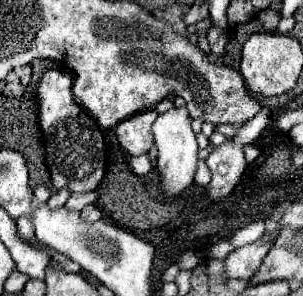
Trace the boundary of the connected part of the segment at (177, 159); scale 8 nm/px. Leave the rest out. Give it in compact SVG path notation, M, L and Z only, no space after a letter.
M186 106L184 108L170 108L168 112L160 114L156 122L152 124L152 134L154 134L154 144L158 148L158 160L156 160L156 170L162 176L162 192L170 196L178 196L184 192L192 182L196 174L196 162L198 162L198 144L196 144L196 134L192 132L190 126L190 116Z

